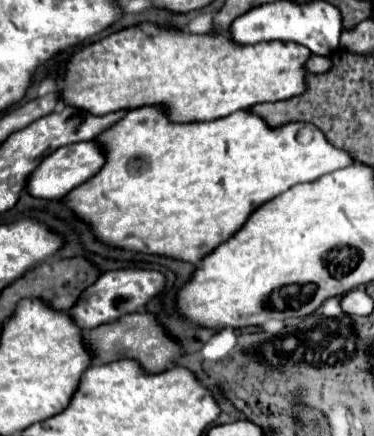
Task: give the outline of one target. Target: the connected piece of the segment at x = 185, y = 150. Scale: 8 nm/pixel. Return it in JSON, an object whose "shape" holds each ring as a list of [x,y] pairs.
{"shape":[[[146,106],[130,110],[106,132],[94,138],[106,148],[106,166],[94,178],[70,190],[62,204],[90,226],[90,232],[104,244],[130,252],[158,254],[180,262],[200,262],[220,242],[236,234],[246,218],[264,202],[286,192],[300,182],[318,180],[338,168],[350,166],[354,160],[346,150],[334,148],[324,134],[304,122],[268,128],[268,124],[246,112],[234,112],[226,118],[196,124],[174,124],[162,106]]]}

